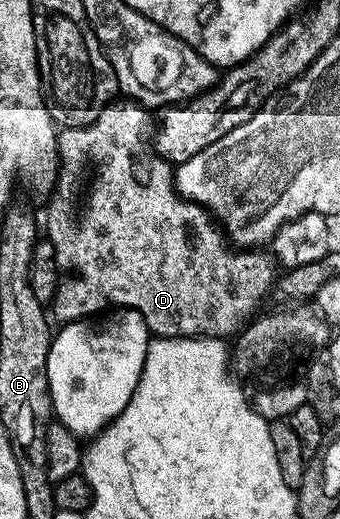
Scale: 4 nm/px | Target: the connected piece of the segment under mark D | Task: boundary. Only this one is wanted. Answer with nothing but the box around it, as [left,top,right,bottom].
[44,100,276,339]

